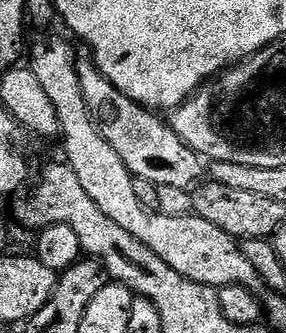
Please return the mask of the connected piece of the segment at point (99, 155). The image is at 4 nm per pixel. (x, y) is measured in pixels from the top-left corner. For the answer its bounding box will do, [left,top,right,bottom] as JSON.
[31,40,265,294]

